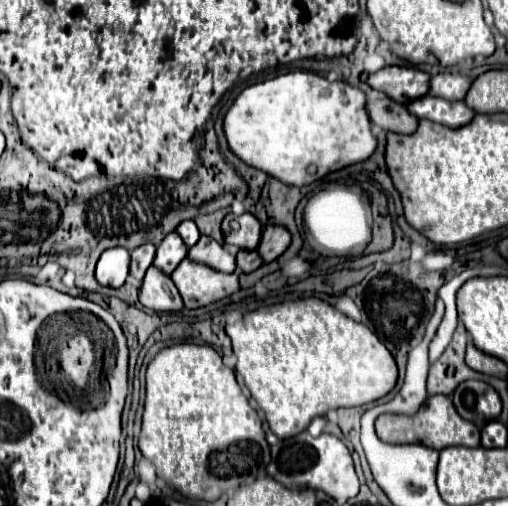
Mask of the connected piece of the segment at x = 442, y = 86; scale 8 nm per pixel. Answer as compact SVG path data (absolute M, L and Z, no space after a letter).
M443 71L431 79L431 93L449 101L465 99L469 87L471 87L471 79L453 71Z

